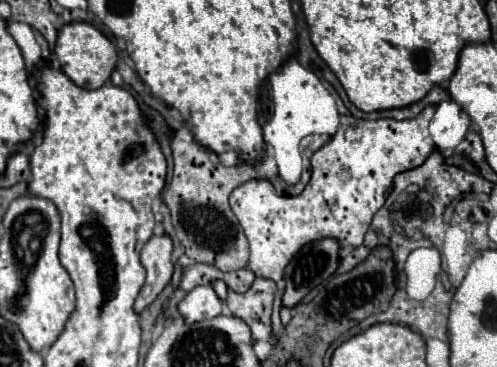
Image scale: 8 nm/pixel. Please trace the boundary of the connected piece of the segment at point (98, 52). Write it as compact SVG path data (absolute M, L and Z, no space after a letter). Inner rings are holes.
M68 23L58 33L56 41L56 59L60 63L60 69L82 89L98 89L104 83L108 83L112 69L116 67L118 55L116 47L110 39L106 39L94 25L90 23Z

